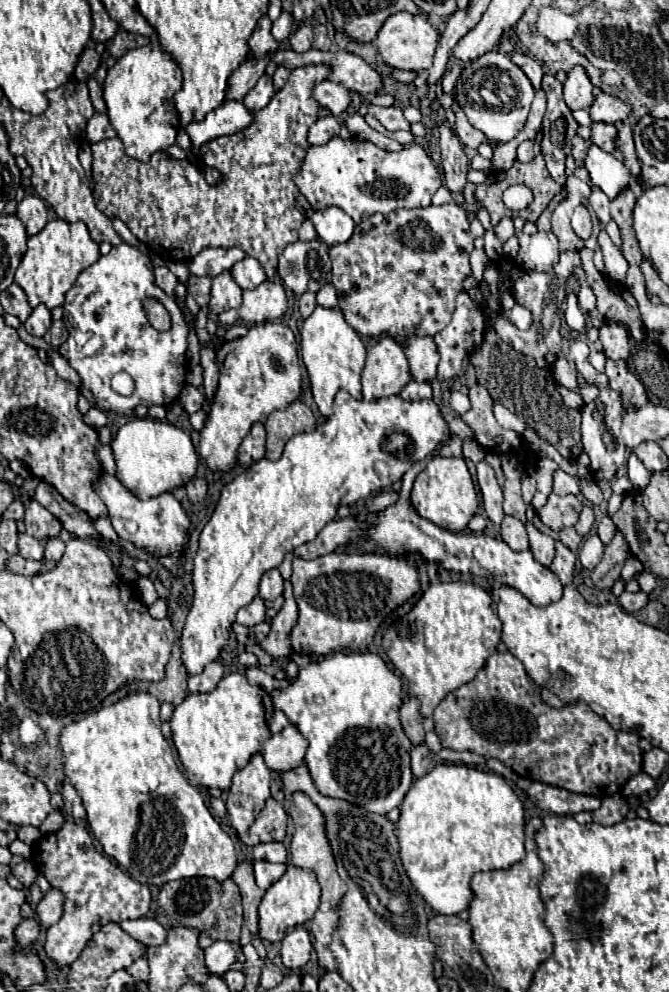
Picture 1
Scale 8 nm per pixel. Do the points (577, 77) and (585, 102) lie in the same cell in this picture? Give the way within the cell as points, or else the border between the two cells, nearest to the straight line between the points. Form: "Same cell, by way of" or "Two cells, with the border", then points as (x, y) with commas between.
Same cell, by way of (585, 91)

